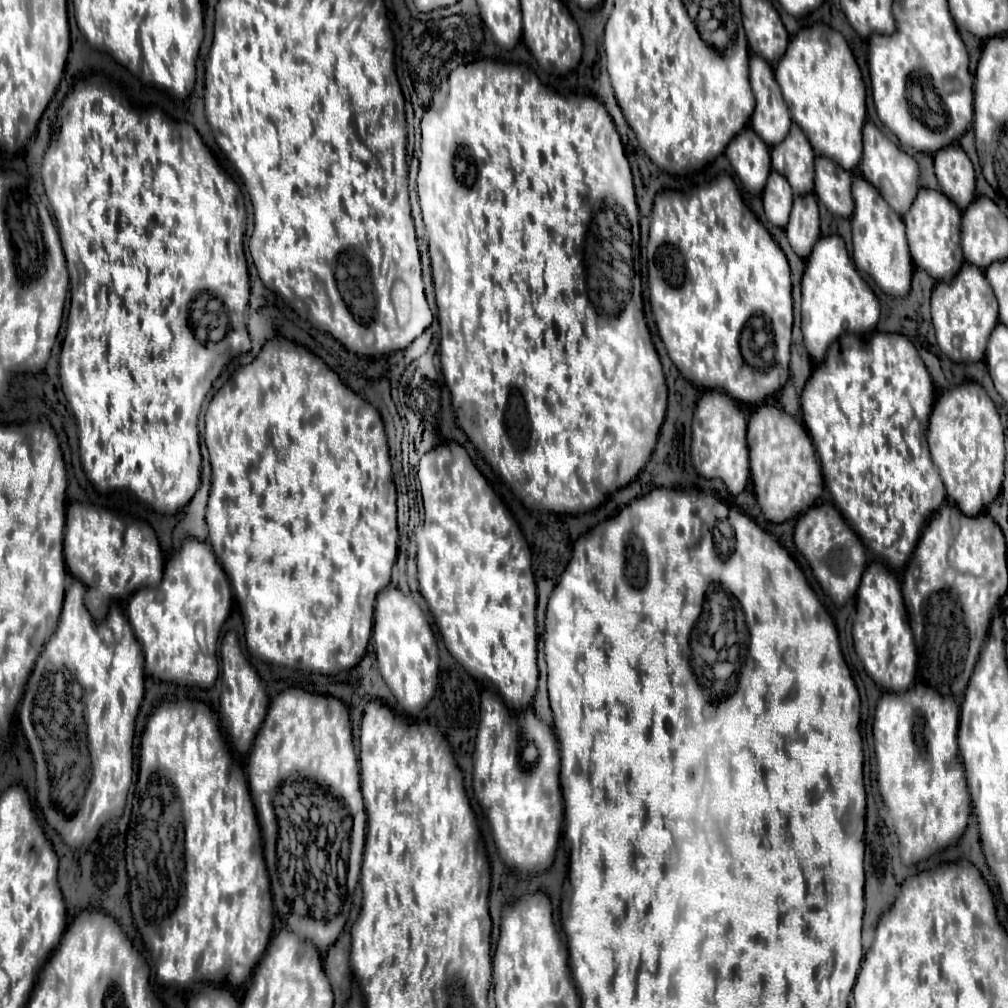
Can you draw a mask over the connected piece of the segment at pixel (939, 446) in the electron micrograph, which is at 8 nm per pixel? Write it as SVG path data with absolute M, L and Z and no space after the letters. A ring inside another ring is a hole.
M976 382L944 390L932 410L928 444L948 498L952 498L964 514L984 512L998 496L1004 480L1004 426L988 392Z

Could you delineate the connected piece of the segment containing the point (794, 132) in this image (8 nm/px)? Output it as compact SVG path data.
M792 124L790 134L778 146L770 148L774 170L778 170L792 186L794 194L814 190L814 150L798 124Z

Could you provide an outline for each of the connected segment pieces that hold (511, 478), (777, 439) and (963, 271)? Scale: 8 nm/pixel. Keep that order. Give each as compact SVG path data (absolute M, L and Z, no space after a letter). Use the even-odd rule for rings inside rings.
M490 58L468 62L450 72L450 76L440 84L434 92L430 106L422 118L422 152L420 152L420 172L418 172L418 198L420 208L428 232L430 260L432 260L432 276L434 276L434 292L440 320L440 358L442 372L446 378L446 386L452 394L452 406L456 410L458 426L468 434L470 442L484 454L488 464L496 468L500 478L508 484L508 488L524 502L528 510L548 510L548 512L568 512L580 514L596 508L612 490L626 486L648 462L658 430L662 426L666 414L666 382L658 352L652 344L650 330L644 322L642 302L640 308L634 304L626 304L616 314L600 314L592 308L586 292L576 292L576 284L580 274L584 272L582 258L578 258L578 250L584 242L586 222L590 222L592 210L596 202L612 198L618 206L622 206L628 214L630 230L638 236L638 206L634 196L634 182L630 162L622 144L622 138L606 112L604 104L594 96L586 94L558 94L552 88L544 86L532 70L498 64ZM460 146L468 146L468 156L474 158L476 170L464 172L464 184L456 178L456 166L464 168L464 150L458 152Z
M766 402L754 410L748 420L748 450L758 504L768 520L784 522L820 500L824 482L812 438L780 404Z
M962 264L950 282L938 282L932 290L932 322L940 350L952 362L978 362L984 358L986 342L998 322L998 302L992 286L978 266Z

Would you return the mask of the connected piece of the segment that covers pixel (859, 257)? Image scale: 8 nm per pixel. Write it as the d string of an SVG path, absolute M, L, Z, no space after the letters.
M854 176L852 180L852 198L854 198L854 212L852 212L852 258L858 266L858 270L870 274L874 282L890 296L906 296L910 290L910 278L912 278L912 260L906 246L906 234L904 234L904 222L902 216L898 216L890 206L886 206L886 200L878 194L870 182L866 182L862 176Z

